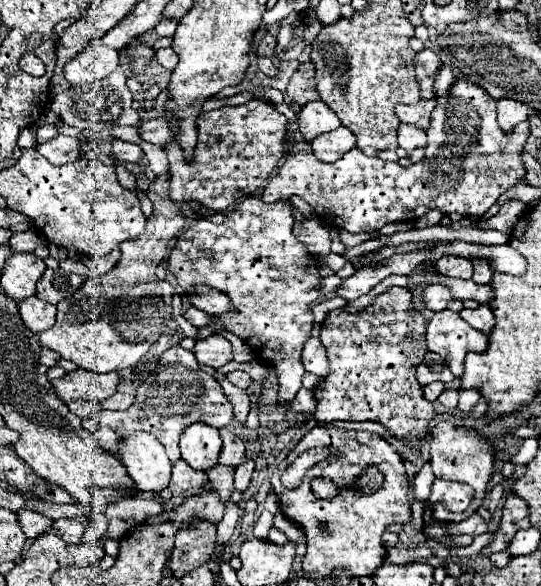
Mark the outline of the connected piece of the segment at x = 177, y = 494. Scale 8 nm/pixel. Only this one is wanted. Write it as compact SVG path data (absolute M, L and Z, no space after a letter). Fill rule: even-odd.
M176 460L172 464L172 480L168 484L168 488L172 490L172 498L166 504L164 510L172 510L176 506L180 506L186 496L194 496L200 494L200 486L208 480L208 474L204 470L192 470L188 466L186 460Z

